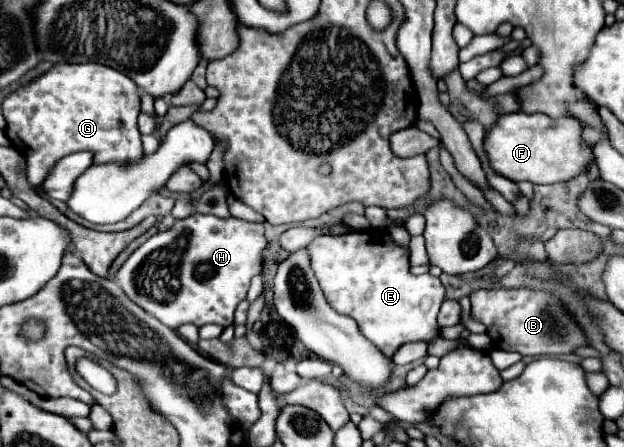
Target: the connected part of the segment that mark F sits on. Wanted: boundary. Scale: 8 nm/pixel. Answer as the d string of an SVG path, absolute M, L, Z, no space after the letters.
M506 113L496 119L484 137L490 167L510 181L558 183L586 171L592 151L582 145L580 125L576 119L550 119L544 113Z

